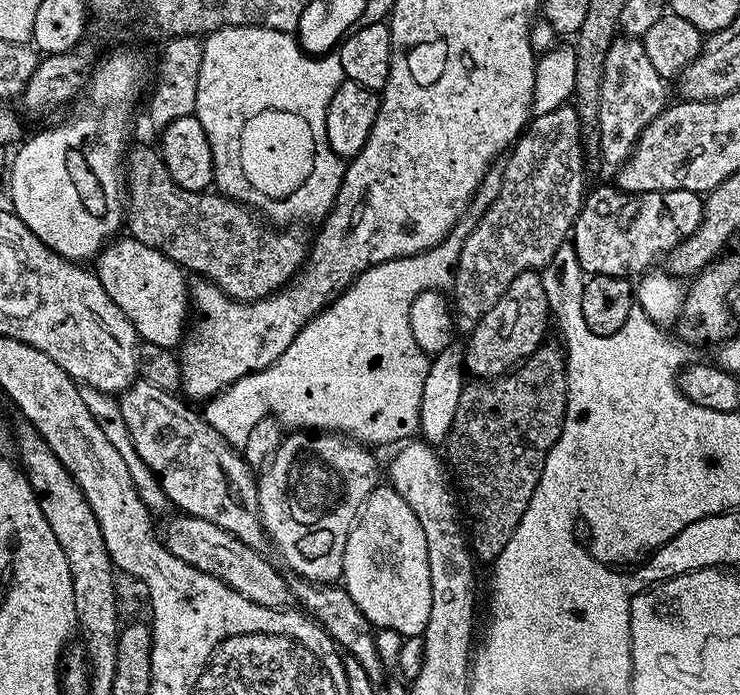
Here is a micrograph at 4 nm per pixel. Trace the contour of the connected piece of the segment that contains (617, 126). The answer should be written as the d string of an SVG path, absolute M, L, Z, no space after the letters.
M617 38L610 46L610 54L606 54L606 66L602 74L602 98L600 99L600 123L598 131L600 134L599 155L604 155L604 160L613 166L619 166L627 160L628 156L636 149L641 134L662 114L662 110L669 103L669 85L650 66L650 58L646 58L644 41L640 38Z

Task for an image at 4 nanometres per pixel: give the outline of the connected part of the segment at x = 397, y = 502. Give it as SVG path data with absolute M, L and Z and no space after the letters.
M377 486L360 507L356 520L352 523L346 538L342 586L354 598L354 606L362 610L373 629L385 628L397 631L402 637L419 636L430 618L430 562L426 558L426 534L418 522L414 510L406 503L406 498L391 486Z

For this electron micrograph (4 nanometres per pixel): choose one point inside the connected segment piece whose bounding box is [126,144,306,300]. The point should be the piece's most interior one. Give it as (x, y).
(223, 241)

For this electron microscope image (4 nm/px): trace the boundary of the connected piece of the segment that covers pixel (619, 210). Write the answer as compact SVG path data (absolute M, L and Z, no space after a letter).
M615 186L600 188L597 192L589 191L584 203L580 205L580 213L572 226L570 242L576 251L576 260L580 263L581 272L589 277L598 275L636 278L647 273L655 262L663 261L674 246L678 246L702 222L704 201L695 192L686 190L670 190L669 192L641 192L639 195L620 191Z

